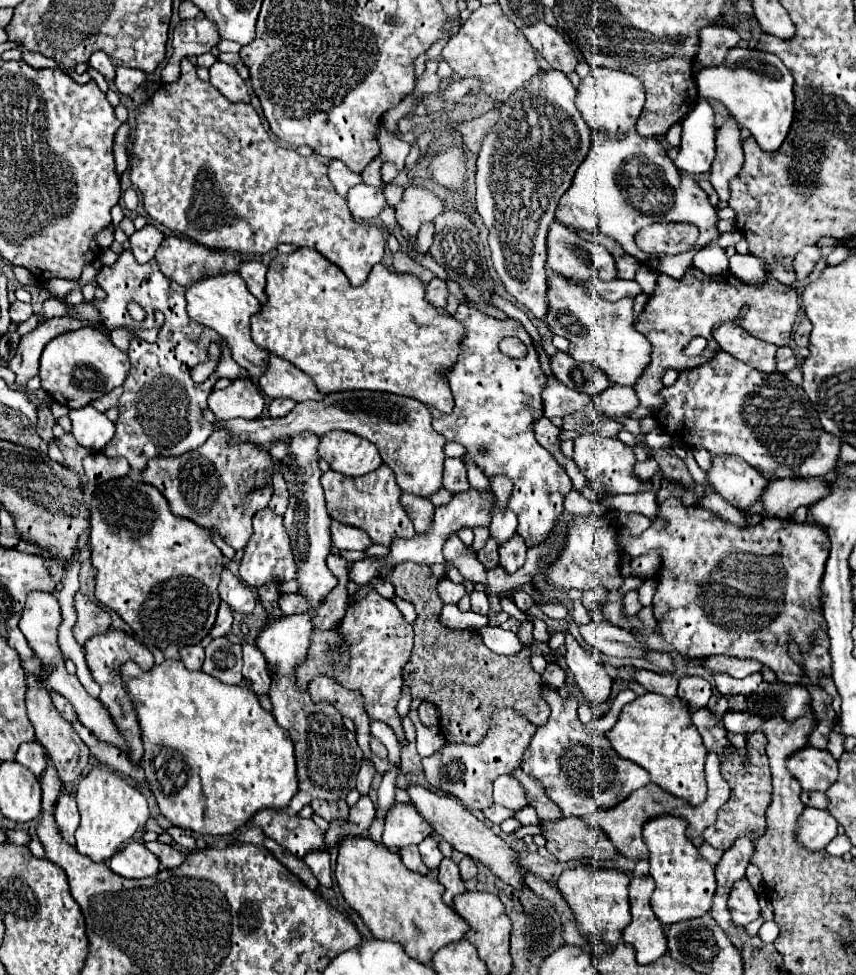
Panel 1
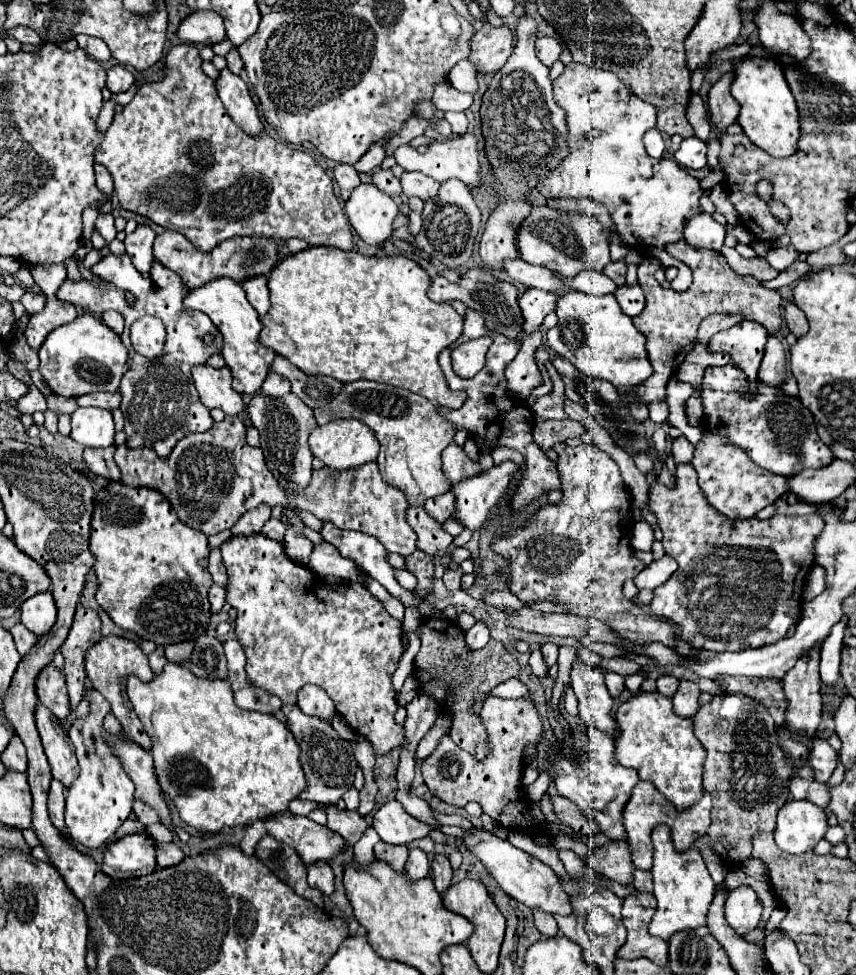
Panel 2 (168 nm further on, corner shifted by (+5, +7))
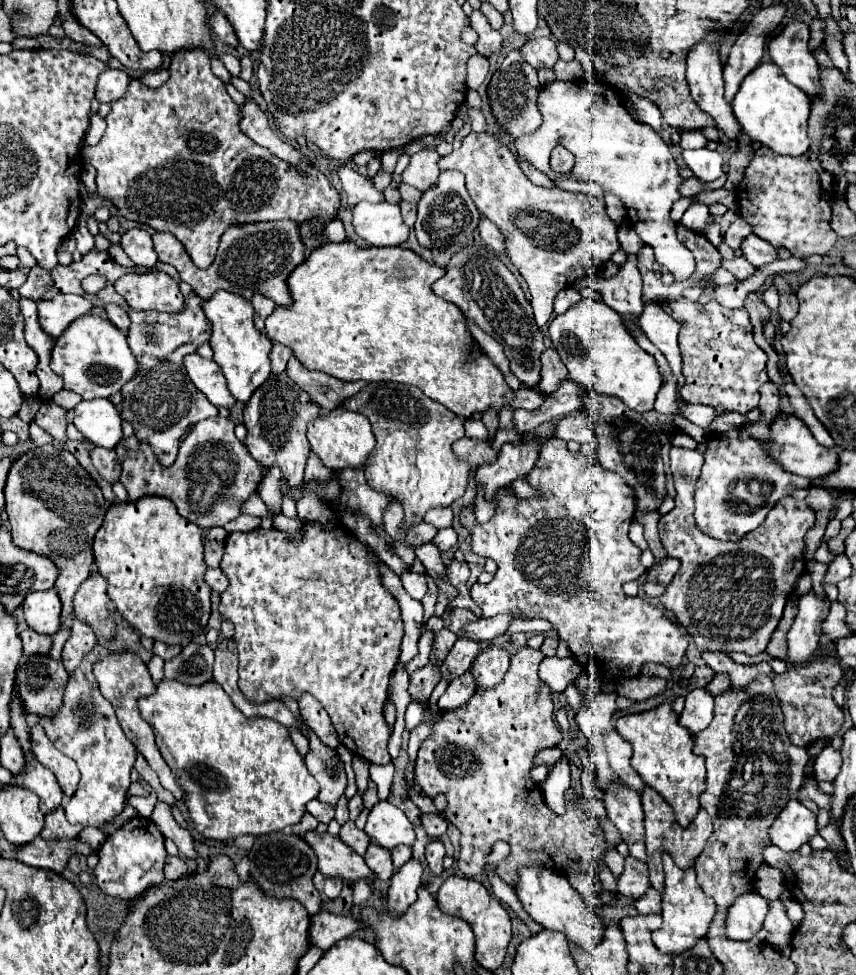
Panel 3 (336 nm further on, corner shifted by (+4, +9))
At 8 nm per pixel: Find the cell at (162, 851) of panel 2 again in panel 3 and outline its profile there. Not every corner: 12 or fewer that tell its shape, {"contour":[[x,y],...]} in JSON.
{"contour":[[168,856],[164,864],[166,880],[186,874],[180,856]]}

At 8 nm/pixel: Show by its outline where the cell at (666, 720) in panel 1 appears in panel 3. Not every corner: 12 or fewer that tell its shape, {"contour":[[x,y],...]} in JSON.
{"contour":[[672,702],[624,714],[632,768],[686,828],[706,768]]}

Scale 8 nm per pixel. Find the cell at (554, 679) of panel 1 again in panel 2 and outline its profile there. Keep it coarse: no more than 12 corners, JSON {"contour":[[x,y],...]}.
{"contour":[[543,644],[541,654],[547,666],[557,664],[557,644]]}

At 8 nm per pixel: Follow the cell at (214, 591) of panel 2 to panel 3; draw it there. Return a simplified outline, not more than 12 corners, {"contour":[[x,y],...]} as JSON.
{"contour":[[220,568],[206,570],[204,580],[212,592],[222,594],[228,578]]}

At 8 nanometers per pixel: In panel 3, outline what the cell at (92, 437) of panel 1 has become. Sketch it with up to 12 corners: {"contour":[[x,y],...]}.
{"contour":[[106,398],[82,400],[74,426],[88,442],[114,448],[122,418]]}

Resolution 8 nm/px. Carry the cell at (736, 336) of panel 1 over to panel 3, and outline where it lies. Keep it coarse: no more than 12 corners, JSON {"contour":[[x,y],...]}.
{"contour":[[662,306],[678,336],[688,404],[758,406],[766,352],[746,310]]}

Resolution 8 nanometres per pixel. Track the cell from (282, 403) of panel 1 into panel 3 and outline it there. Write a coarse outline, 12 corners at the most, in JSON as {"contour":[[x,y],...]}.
{"contour":[[274,342],[270,352],[272,372],[286,370],[292,356],[286,346]]}

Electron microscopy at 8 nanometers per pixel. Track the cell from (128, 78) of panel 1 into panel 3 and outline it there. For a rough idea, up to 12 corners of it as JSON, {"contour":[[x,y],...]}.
{"contour":[[108,68],[98,78],[100,102],[120,100],[128,90],[126,72]]}

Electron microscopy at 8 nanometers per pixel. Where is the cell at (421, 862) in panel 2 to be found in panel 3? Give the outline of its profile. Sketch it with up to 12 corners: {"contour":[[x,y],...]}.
{"contour":[[412,858],[392,876],[386,906],[402,914],[416,902],[422,862]]}

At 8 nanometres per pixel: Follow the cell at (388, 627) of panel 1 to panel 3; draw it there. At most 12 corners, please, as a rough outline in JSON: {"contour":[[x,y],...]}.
{"contour":[[344,526],[232,532],[252,704],[304,692],[390,764],[402,618]]}

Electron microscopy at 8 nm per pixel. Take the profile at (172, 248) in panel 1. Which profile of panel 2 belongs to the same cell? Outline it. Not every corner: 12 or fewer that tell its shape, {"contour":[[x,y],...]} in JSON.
{"contour":[[165,230],[153,254],[191,290],[223,276],[267,276],[279,260],[265,236],[229,238],[211,254]]}

